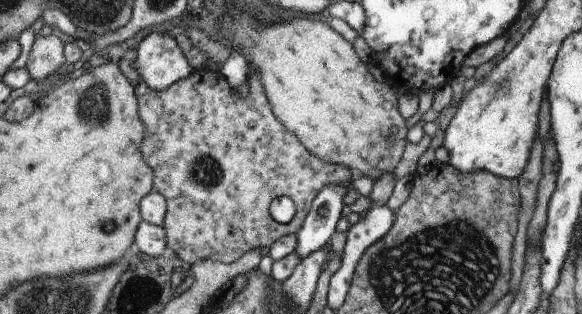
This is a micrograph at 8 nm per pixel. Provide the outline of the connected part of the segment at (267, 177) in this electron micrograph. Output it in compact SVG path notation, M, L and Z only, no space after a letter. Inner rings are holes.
M137 48L128 49L118 62L120 70L124 73L124 76L133 84L135 95L137 96L137 101L139 104L139 115L141 116L142 122L147 128L147 135L144 139L144 158L146 158L149 165L153 168L153 173L155 174L153 180L153 190L159 192L164 196L167 202L167 211L165 214L165 227L168 250L172 251L182 263L191 266L198 260L204 258L210 258L212 260L217 260L225 263L236 262L239 258L242 258L246 252L252 250L255 246L269 246L271 247L276 240L286 236L287 234L297 232L302 228L305 218L311 209L311 204L316 198L316 195L329 184L342 183L350 186L352 184L352 176L354 172L344 165L330 164L323 161L321 158L314 156L291 132L288 132L280 121L274 116L271 109L271 104L264 96L264 90L260 88L260 78L256 74L252 74L249 78L249 93L245 97L236 97L231 93L228 86L228 81L226 77L221 73L221 71L214 71L212 69L199 68L195 69L187 77L177 80L174 84L171 84L168 88L164 90L155 91L152 90L145 82L144 79L139 75L139 70L134 66L137 57ZM280 195L288 195L292 197L294 204L296 204L296 216L286 224L278 224L270 216L270 205L274 198L278 198Z

